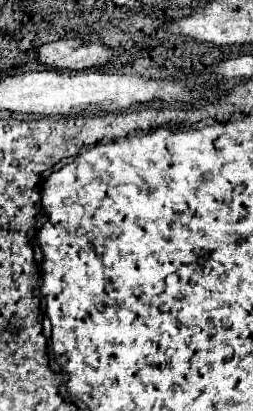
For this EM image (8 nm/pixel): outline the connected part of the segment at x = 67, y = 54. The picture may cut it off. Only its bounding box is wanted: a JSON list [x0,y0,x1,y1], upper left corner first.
[36,40,114,70]

